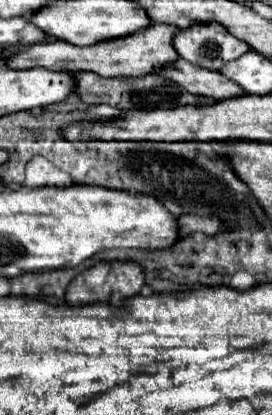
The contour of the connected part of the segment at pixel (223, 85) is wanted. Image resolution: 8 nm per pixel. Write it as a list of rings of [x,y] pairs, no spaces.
[[[186,60],[174,62],[174,68],[164,68],[160,76],[180,84],[182,88],[186,88],[192,94],[210,96],[218,102],[224,98],[230,100],[230,98],[238,98],[246,94],[242,92],[242,88],[238,88],[238,84],[234,84],[234,80],[226,80],[226,76],[222,76],[220,72],[210,72]]]

